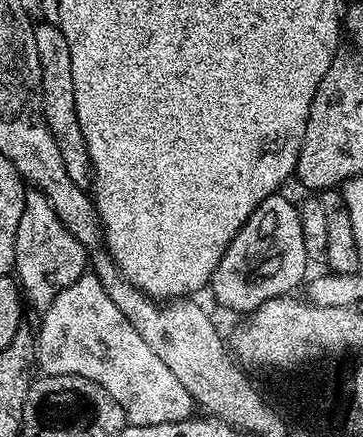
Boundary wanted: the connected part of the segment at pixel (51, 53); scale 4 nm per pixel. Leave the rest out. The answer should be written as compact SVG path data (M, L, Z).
M40 21L35 24L35 29L38 61L42 69L44 116L62 153L62 162L66 165L66 177L70 177L74 185L87 188L93 177L92 162L86 149L86 141L82 137L82 129L78 125L78 113L74 105L74 73L70 69L70 45L66 45L66 37L62 37L57 24Z

